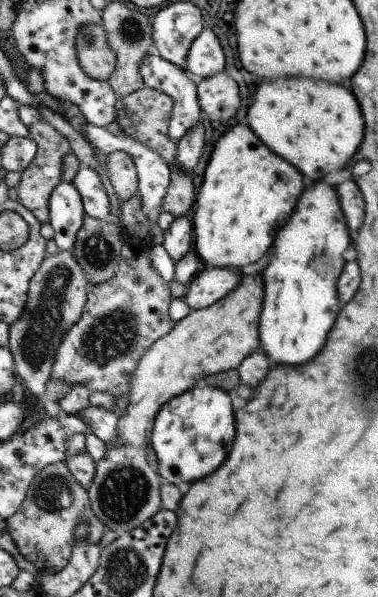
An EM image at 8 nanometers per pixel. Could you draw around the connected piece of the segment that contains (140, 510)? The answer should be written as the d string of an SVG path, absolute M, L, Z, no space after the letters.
M260 273L244 275L244 277L241 277L239 285L229 295L220 299L211 307L192 310L182 321L177 322L167 335L158 339L143 356L130 381L128 396L130 403L127 411L119 416L117 441L114 444L106 444L106 456L104 460L95 463L95 477L87 490L96 518L100 519L101 523L104 523L104 526L109 530L116 532L118 535L136 530L162 509L178 513L180 499L183 499L178 487L176 487L176 484L161 487L158 472L147 456L146 444L150 444L147 439L149 439L152 429L152 421L158 411L170 399L177 398L178 395L193 389L196 385L201 384L202 379L207 376L238 369L248 355L260 350L259 320L263 302L264 283L262 283L262 275Z

